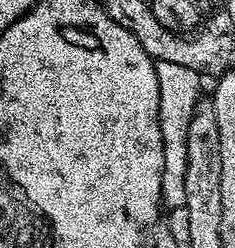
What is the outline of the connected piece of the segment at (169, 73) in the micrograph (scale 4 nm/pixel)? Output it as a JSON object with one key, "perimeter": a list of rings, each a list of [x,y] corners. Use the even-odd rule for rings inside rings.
{"perimeter":[[[158,61],[155,75],[159,79],[159,127],[163,131],[163,183],[161,200],[170,210],[180,209],[187,199],[187,135],[188,128],[197,110],[197,104],[203,100],[201,93],[202,74],[191,71],[176,63]]]}

